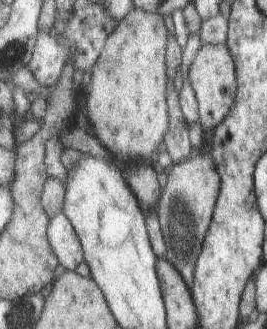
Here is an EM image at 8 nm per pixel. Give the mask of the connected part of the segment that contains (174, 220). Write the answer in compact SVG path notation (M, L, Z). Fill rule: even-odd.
M199 154L188 162L174 164L168 172L170 180L158 209L169 243L169 254L166 258L183 273L188 285L194 290L198 264L223 192L223 175L214 157Z

